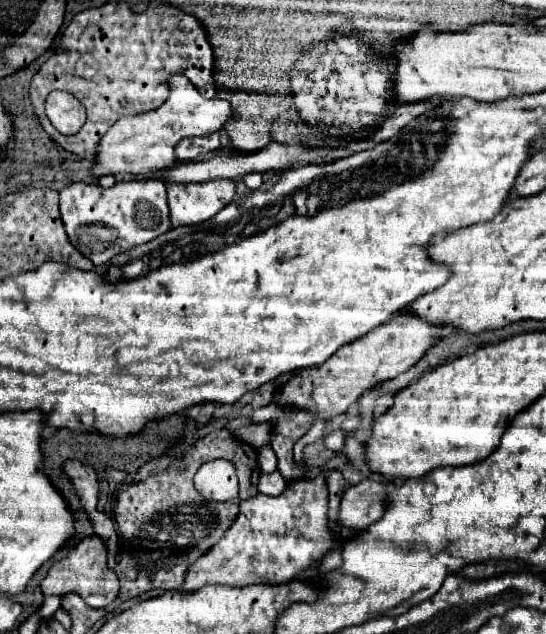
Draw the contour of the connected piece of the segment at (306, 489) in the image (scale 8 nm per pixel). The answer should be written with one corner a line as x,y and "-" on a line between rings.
316,476
316,478
300,478
300,480
290,480
286,490
280,494
280,496
266,496
266,494
256,494
248,500
242,500
240,502
240,512
236,516
236,522
230,526
230,530
226,530
224,538
220,538
206,554
202,554
188,570
188,576
186,576
186,582
182,586
184,592
194,592
206,584
230,584
230,586
250,586
250,584
278,584
278,582
290,582
296,574
300,574
302,570
310,568
316,560
324,558
336,544
336,538
334,538
334,532
330,530
328,526
328,488
326,488
326,482
324,482
324,476

